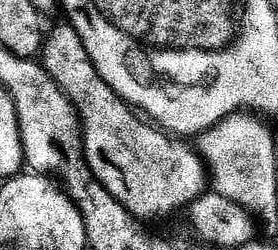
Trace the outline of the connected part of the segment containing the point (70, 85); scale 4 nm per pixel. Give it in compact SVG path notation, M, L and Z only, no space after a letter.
M58 27L51 35L49 32L44 43L44 52L46 51L44 66L54 76L60 87L68 89L69 94L76 97L84 132L86 164L92 169L95 179L111 195L121 199L126 208L142 221L147 221L146 219L152 218L153 215L170 215L181 207L189 208L208 187L208 167L203 156L197 150L194 152L184 140L165 135L162 132L165 130L161 126L153 122L145 123L134 112L137 110L106 81L102 72L95 67L83 36L79 32L78 35L70 27Z

